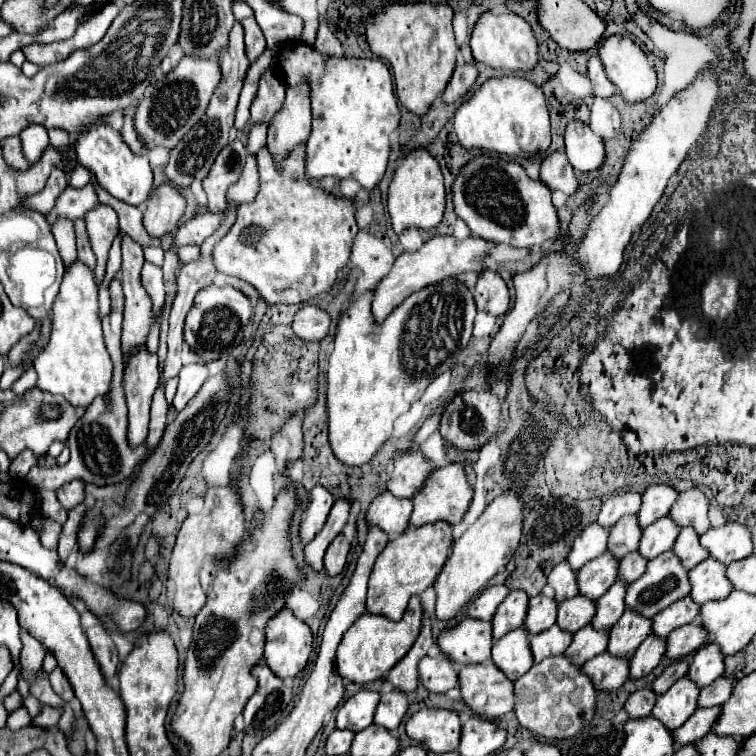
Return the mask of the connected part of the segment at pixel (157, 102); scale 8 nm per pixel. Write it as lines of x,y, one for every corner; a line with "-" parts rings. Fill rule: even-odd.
188,54
182,56
180,64
172,72
168,72
162,80
158,80
154,86
150,86
144,92
140,104
136,106
134,126
142,144
148,150
156,146
164,146
172,150
172,146
176,146
176,142
180,142
180,138
196,122
200,122
218,82
220,82
220,66
216,60
192,58

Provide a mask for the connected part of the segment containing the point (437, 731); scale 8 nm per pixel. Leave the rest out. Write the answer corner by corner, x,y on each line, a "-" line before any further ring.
422,708
406,722
406,734
430,752
454,752
460,742
460,718
450,710

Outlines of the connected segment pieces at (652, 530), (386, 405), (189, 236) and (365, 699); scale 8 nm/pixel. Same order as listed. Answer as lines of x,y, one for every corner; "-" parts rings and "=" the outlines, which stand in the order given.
668,516
660,518
656,524
650,524
648,528
642,530
642,538
640,538
640,546
638,546
640,556
644,556
646,560
652,560
652,558
660,556
662,552
672,550
678,532
680,532
680,528
=
446,280
446,282
440,282
436,286
428,286
416,294
412,294
410,298
406,298
388,318
382,326
374,326
372,322
372,312
370,312
370,304
372,304
372,292
366,292
364,296
360,296
340,318
338,322
338,332
336,332
336,340
334,340
334,352
330,354
328,358
328,420
330,420
330,444
332,444
332,450
334,450
334,456
346,464
346,466
362,466
366,462
370,462
370,458
374,456
374,452
384,444
384,440
388,440
388,436
392,434
392,428
394,428
394,422
398,416
402,416
404,412
410,410
410,406
420,400
420,396
424,394
426,386
442,372
446,370
452,370
454,364
456,364
456,358
460,356
460,352
466,348
466,344
470,342
470,336
472,336
472,324
474,324
474,316
476,316
476,304
474,304
474,298
472,298
472,292
464,286
464,284
458,284
456,280
=
210,212
198,214
196,218
188,220
178,228
178,232
174,234
174,242
178,246
188,246
188,244
200,246
220,226
220,220
222,214
210,214
=
360,690
352,698
348,698
336,714
336,728
360,732
368,728
374,720
374,712
378,706
380,694
370,690

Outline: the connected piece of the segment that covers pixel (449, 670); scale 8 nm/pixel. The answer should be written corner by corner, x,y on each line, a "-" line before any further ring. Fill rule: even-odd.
440,652
424,656
418,666
418,672
420,672
420,682
424,684
424,688
436,694
448,692
450,688
458,684
458,672
454,664
448,662
448,658

